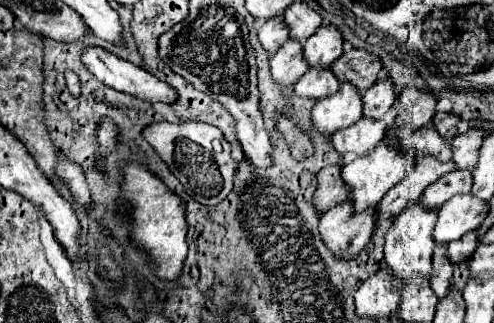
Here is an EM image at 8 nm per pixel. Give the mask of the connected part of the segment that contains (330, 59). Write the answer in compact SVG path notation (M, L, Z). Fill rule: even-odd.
M320 27L304 43L304 59L310 69L330 69L330 65L342 55L342 37L334 27Z

